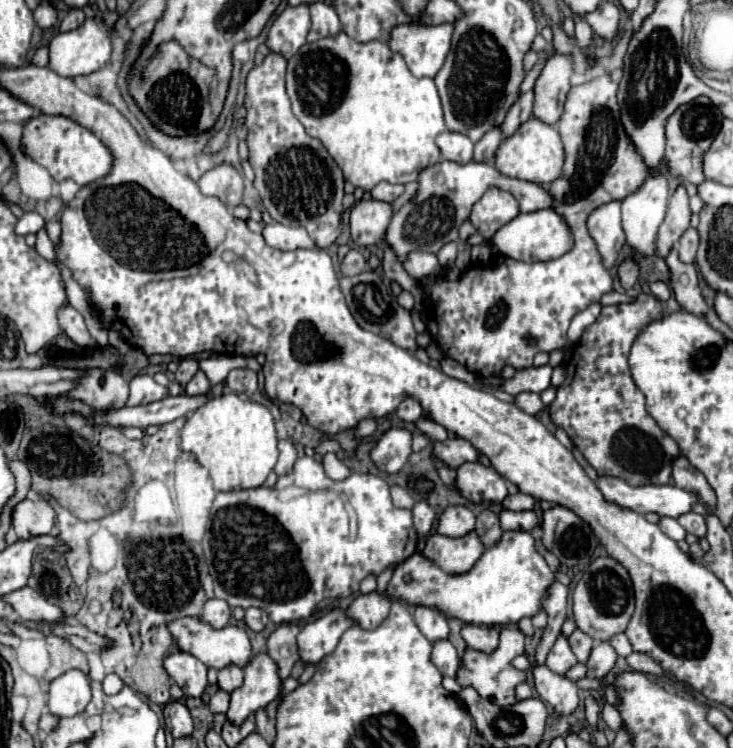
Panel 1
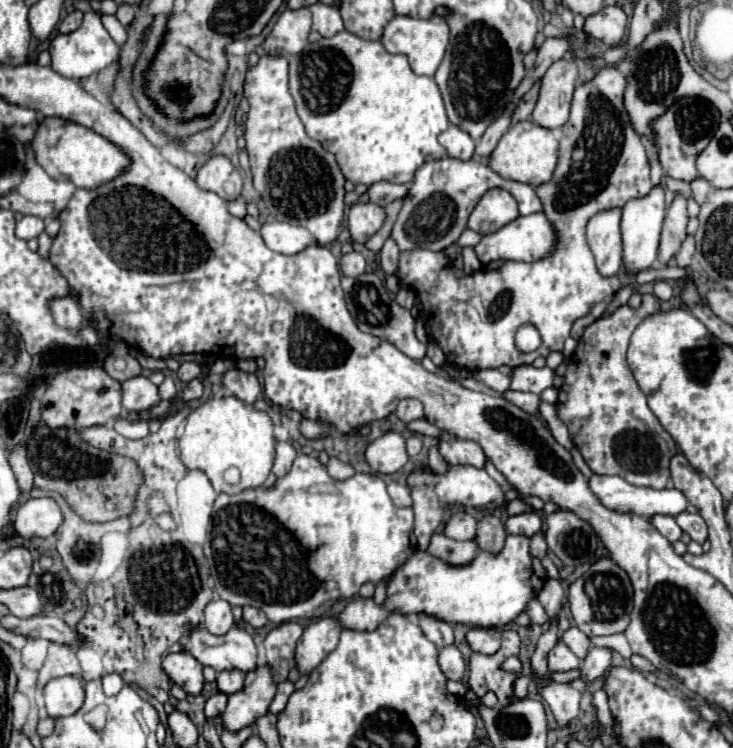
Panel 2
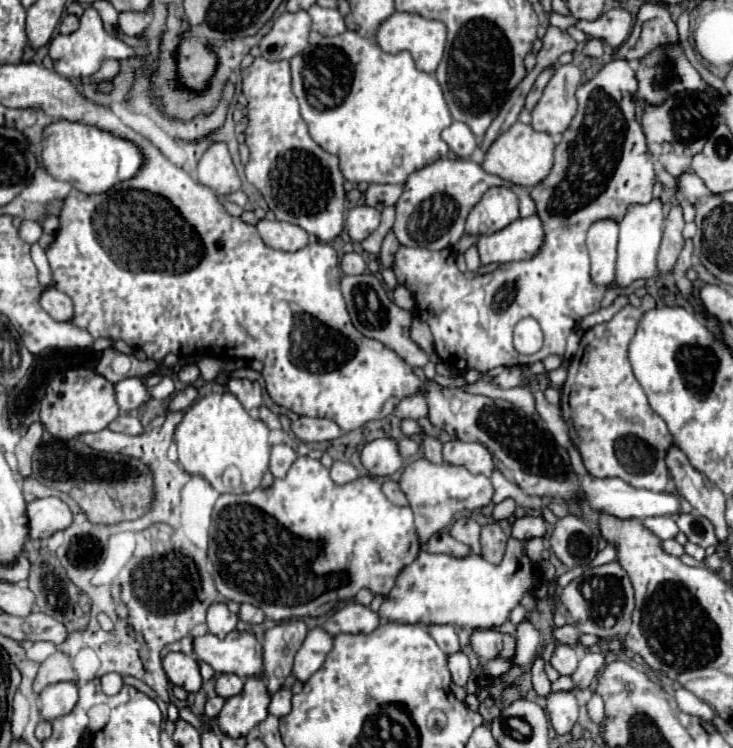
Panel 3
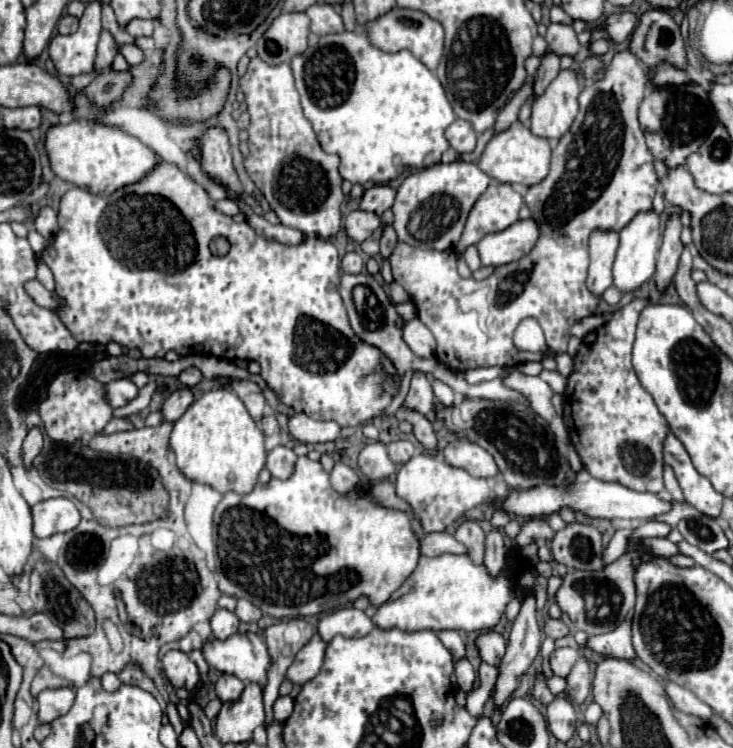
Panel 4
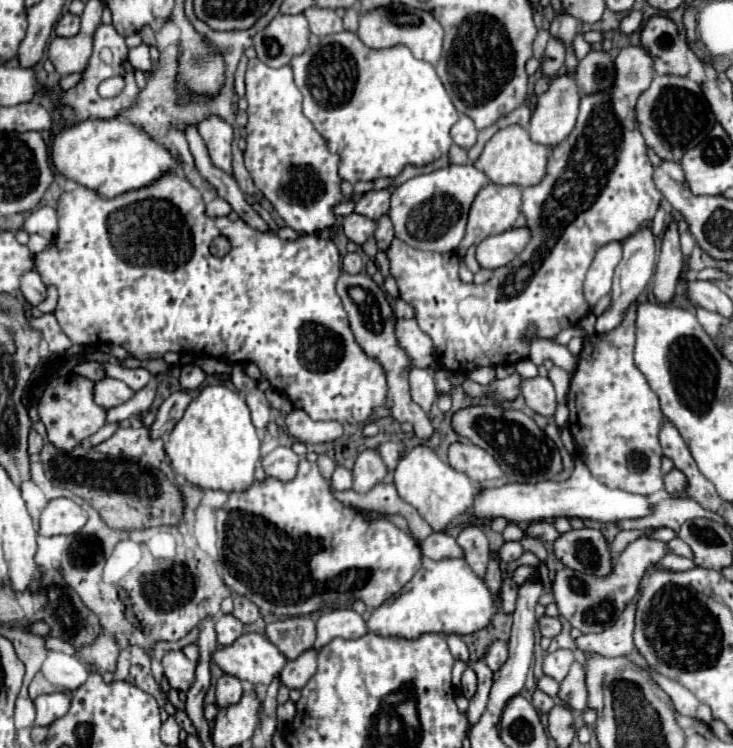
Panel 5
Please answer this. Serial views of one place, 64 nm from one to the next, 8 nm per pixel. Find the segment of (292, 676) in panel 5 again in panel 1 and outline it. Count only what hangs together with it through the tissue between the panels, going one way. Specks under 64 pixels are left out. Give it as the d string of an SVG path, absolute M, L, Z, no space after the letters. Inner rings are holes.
M332 608L318 620L306 624L298 634L298 650L304 662L320 662L326 654L330 654L340 636L354 626L354 620L346 616L342 608Z

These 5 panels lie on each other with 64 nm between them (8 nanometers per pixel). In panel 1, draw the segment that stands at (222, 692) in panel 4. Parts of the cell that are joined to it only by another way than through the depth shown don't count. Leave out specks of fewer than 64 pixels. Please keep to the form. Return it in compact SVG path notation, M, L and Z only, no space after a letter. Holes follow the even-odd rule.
M228 666L228 668L218 670L218 686L226 692L236 690L242 684L242 678L244 678L244 674L242 674L240 666Z

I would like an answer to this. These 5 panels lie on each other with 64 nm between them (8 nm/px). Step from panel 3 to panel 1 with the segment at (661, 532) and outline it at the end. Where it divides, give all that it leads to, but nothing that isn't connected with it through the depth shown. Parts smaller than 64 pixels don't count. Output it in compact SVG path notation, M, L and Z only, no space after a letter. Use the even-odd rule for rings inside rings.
M662 518L660 520L660 530L664 532L664 534L668 534L672 540L676 540L676 542L680 542L680 540L684 540L686 538L686 530L678 524L678 520L674 520L674 518Z

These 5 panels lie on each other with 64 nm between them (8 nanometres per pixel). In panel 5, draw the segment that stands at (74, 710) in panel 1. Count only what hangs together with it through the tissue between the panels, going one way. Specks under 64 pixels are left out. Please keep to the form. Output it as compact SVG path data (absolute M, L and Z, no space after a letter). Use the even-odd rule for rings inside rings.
M54 692L54 694L40 694L36 704L36 726L50 726L56 718L64 716L70 708L70 694Z

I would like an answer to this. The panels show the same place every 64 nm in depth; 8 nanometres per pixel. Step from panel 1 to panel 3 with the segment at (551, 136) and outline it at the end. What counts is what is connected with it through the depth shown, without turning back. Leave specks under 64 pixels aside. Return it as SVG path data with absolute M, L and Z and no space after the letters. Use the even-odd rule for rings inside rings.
M516 122L512 124L512 128L508 128L508 132L504 132L486 152L484 164L482 168L486 172L492 172L512 184L520 184L526 188L532 188L536 184L540 184L548 172L552 170L552 160L554 160L554 140L552 136L548 136L546 132L536 132L530 124L524 122Z

